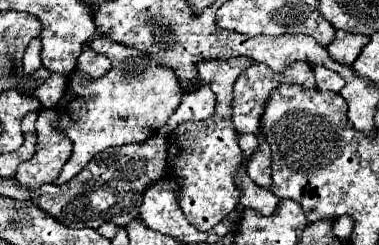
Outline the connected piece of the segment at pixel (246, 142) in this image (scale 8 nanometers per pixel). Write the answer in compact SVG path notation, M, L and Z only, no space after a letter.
M250 133L250 135L238 135L238 139L240 139L240 147L242 147L242 151L244 151L244 157L248 159L248 157L252 155L252 151L258 147L256 137Z

